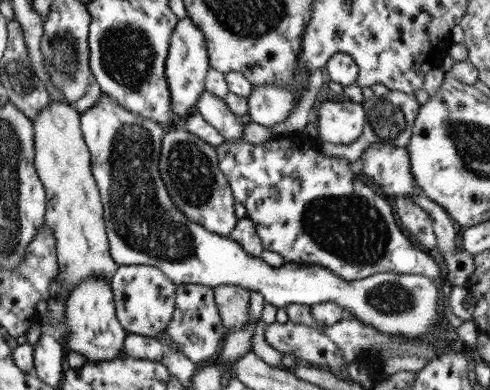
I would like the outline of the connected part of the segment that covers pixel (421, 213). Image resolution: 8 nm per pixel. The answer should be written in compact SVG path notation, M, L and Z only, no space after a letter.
M396 196L394 203L397 207L399 221L417 237L422 244L422 248L428 250L438 247L430 215L409 196Z

